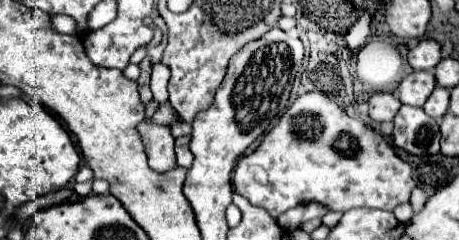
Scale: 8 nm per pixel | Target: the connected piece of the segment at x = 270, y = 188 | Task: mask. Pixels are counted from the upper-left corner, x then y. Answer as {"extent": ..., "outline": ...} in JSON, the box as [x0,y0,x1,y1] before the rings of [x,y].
{"extent":[232,93,416,219],"outline":[[[304,93],[298,97],[286,109],[280,123],[265,135],[258,149],[238,159],[232,181],[238,195],[246,197],[256,207],[262,207],[274,219],[302,203],[322,203],[330,211],[348,211],[356,207],[394,211],[400,203],[410,201],[410,191],[416,187],[412,167],[394,153],[392,145],[362,121],[350,119],[342,107],[322,93]]]}

